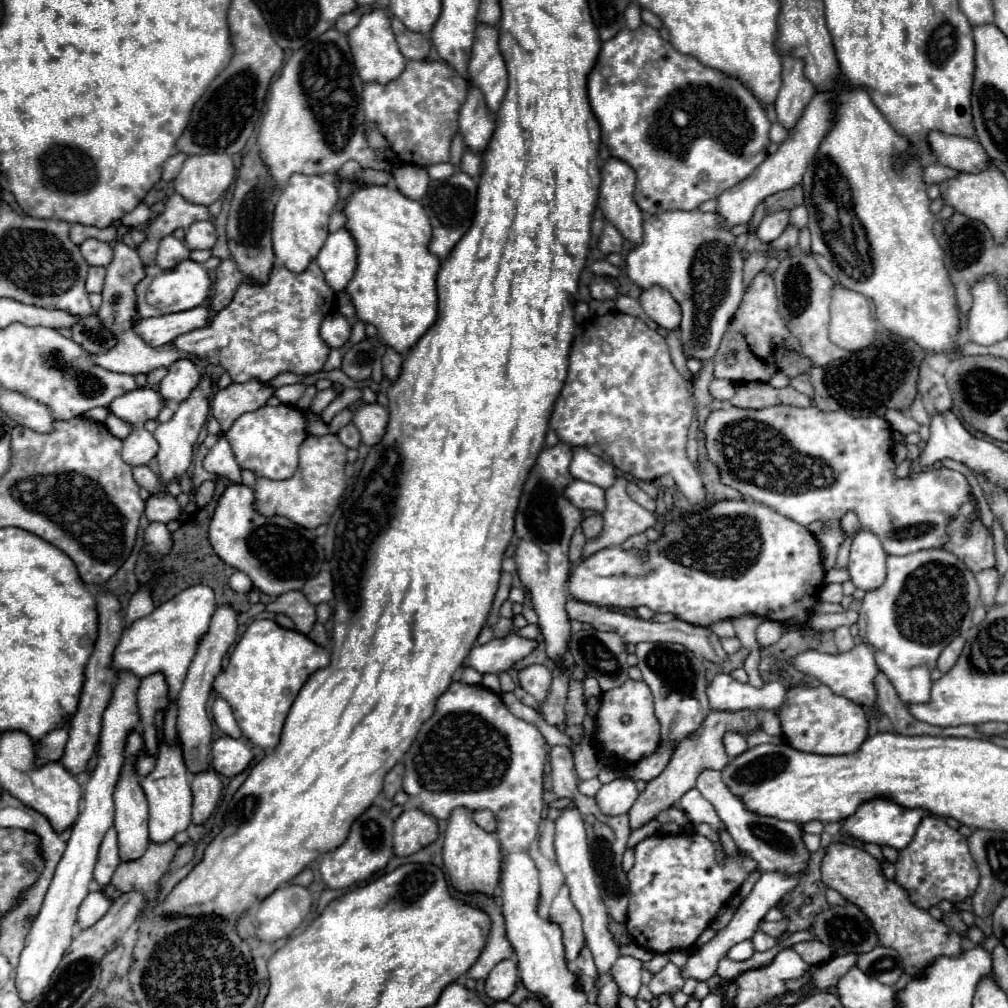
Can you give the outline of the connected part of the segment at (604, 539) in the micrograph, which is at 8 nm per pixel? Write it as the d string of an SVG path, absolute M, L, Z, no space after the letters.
M618 478L614 486L606 490L606 510L602 512L604 528L596 538L586 540L580 560L586 560L602 548L620 546L628 536L644 532L656 524L654 514L644 510L626 494L626 484L624 478Z

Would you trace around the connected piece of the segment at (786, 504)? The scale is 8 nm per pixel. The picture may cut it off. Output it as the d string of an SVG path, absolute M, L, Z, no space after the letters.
M778 404L778 406L770 406L770 408L762 408L762 410L744 410L744 408L736 408L736 406L730 406L730 408L720 408L720 410L714 410L708 420L704 422L702 426L702 434L704 434L704 440L706 440L706 458L720 470L720 482L738 490L744 498L752 498L754 502L760 502L760 504L766 504L768 508L776 510L778 514L802 524L802 526L808 526L810 522L814 520L840 520L846 512L854 512L858 516L858 522L862 528L874 532L884 550L888 554L896 554L896 556L904 556L904 554L910 554L910 552L916 552L916 550L924 550L924 548L942 548L946 542L948 542L948 534L946 534L946 526L954 520L954 516L958 514L958 508L966 502L976 502L976 496L972 492L972 486L970 482L966 480L966 476L962 472L956 472L956 470L950 470L950 468L930 468L930 470L924 470L924 472L914 472L914 474L908 474L906 478L898 478L894 472L896 472L896 462L894 462L894 440L892 440L892 428L890 424L880 418L880 416L862 416L862 418L854 418L850 416L848 412L844 410L836 410L836 412L824 412L824 410L818 410L816 406L808 406L808 408L796 408L796 406L784 406L784 404Z

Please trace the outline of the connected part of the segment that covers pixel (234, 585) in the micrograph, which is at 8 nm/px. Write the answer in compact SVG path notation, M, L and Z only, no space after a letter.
M236 570L236 572L230 576L228 584L230 584L230 588L232 588L234 592L250 592L250 590L252 590L252 580L250 580L244 572L240 572L240 570Z

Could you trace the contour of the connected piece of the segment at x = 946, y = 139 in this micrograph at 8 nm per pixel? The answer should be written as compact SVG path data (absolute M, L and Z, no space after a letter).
M938 130L928 132L930 154L936 162L950 166L954 170L980 170L984 162L990 162L986 150L978 140L942 134Z

